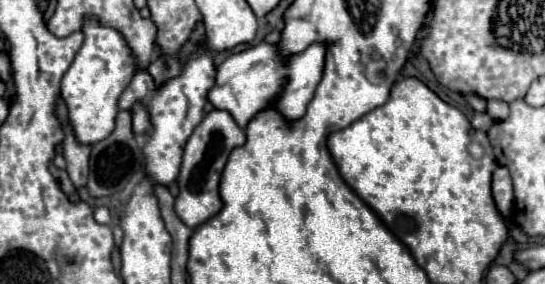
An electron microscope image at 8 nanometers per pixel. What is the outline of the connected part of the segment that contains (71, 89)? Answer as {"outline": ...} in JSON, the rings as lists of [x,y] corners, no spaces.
{"outline":[[[86,19],[82,31],[86,39],[76,53],[70,69],[64,73],[62,97],[68,107],[68,121],[76,141],[80,145],[94,145],[106,139],[114,129],[118,97],[134,77],[134,59],[124,37],[118,31],[104,27],[94,19]]]}

